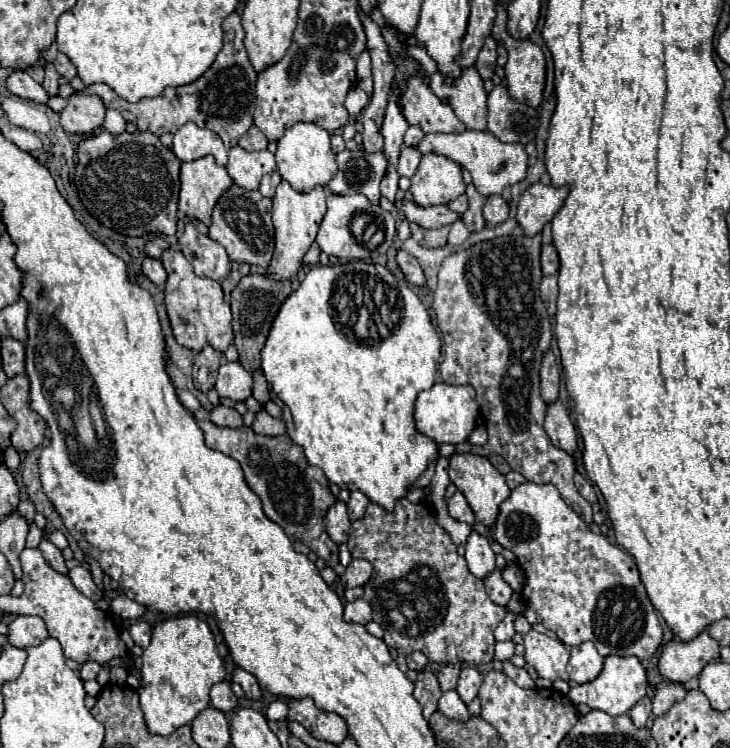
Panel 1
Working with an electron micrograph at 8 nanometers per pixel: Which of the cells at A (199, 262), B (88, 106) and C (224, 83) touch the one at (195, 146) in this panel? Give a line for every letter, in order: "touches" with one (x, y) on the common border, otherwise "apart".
A: apart
B: apart
C: touches (207, 129)

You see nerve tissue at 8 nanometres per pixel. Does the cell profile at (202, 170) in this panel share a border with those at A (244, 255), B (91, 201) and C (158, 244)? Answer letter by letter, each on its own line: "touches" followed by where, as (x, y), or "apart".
A: touches (216, 203)
B: touches (179, 187)
C: apart

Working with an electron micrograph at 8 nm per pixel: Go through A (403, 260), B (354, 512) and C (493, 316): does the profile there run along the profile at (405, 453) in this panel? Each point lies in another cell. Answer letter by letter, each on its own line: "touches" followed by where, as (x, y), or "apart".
A: touches (407, 282)
B: touches (365, 495)
C: touches (442, 345)

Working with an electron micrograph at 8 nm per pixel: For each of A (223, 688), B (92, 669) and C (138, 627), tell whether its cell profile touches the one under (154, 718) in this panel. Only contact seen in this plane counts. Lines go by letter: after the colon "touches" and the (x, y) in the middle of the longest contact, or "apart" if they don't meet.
A: touches (211, 688)
B: apart
C: touches (150, 638)

